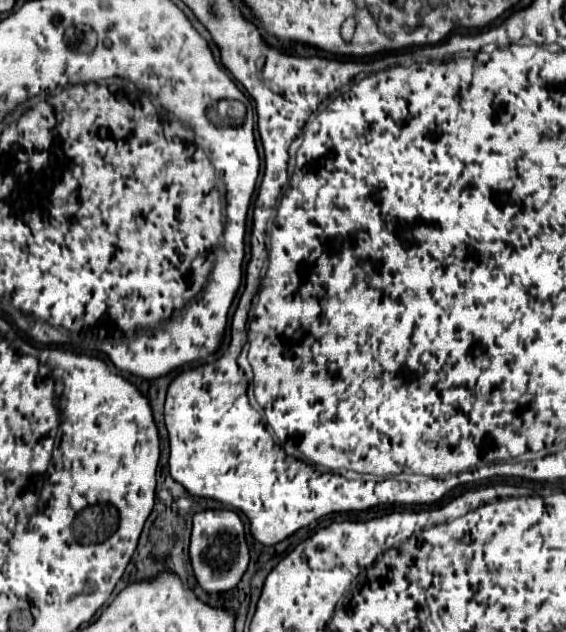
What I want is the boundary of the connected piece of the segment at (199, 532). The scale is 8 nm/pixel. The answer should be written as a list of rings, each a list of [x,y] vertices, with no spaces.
[[[204,510],[194,516],[194,528],[192,528],[192,540],[190,540],[190,564],[192,564],[198,584],[208,594],[224,594],[226,590],[234,590],[238,586],[240,578],[244,576],[248,562],[250,562],[250,552],[248,552],[248,544],[246,544],[244,526],[234,510]]]

